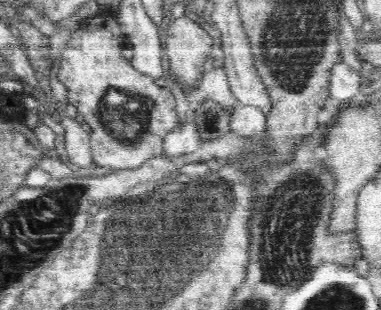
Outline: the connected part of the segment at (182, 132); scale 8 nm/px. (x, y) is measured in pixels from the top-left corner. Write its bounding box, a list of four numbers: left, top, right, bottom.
[162,120,203,158]

